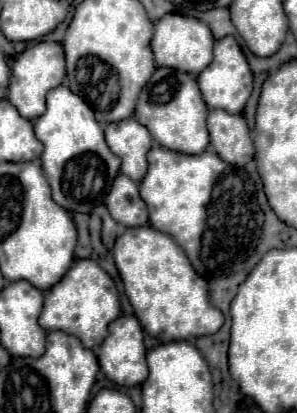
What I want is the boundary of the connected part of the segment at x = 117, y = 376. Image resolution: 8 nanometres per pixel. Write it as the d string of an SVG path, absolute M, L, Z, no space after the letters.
M119 316L109 324L109 336L99 346L99 366L109 380L119 386L137 386L147 378L147 362L145 362L145 346L143 346L143 328L139 320L131 316Z

